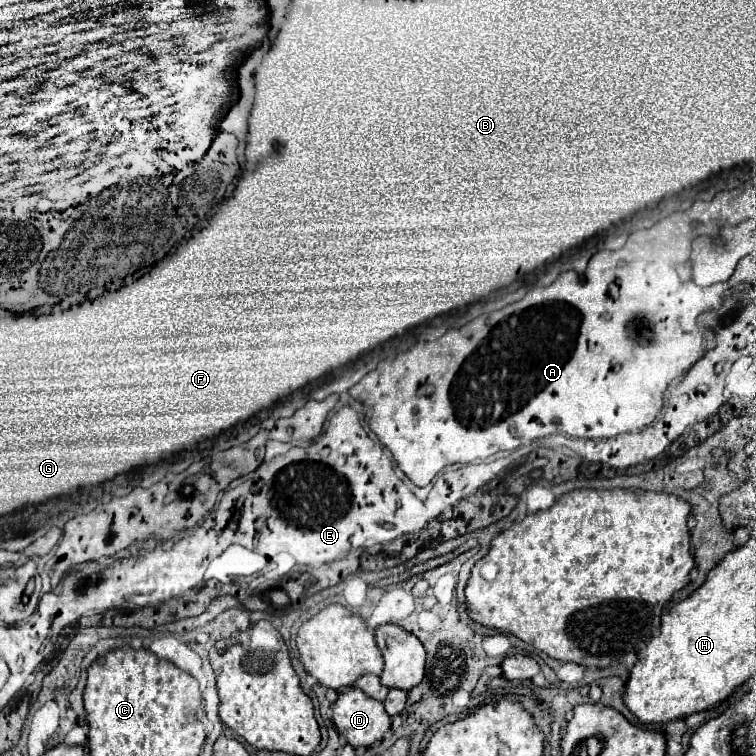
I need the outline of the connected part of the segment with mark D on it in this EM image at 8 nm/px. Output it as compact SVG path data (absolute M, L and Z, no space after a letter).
M356 687L338 693L332 711L338 733L344 735L352 747L370 747L374 741L382 741L390 729L390 715L384 705Z

